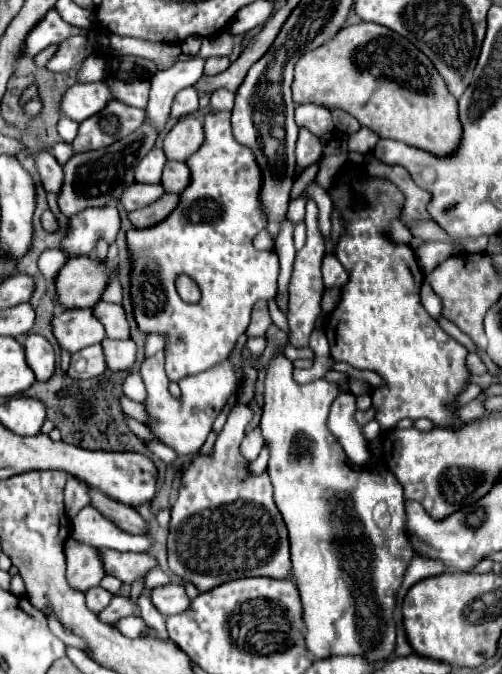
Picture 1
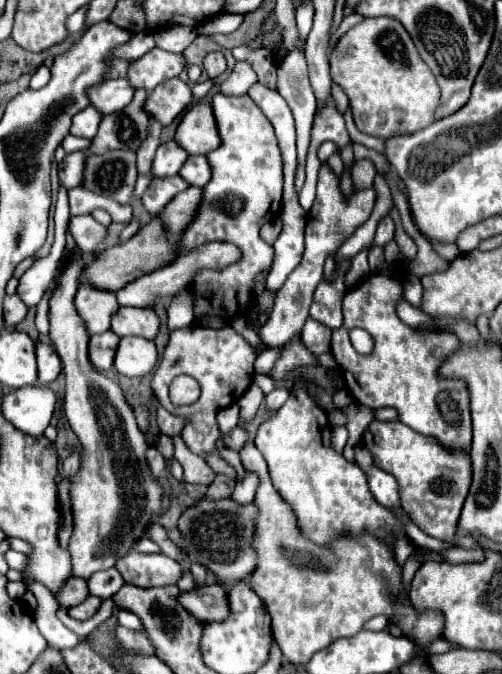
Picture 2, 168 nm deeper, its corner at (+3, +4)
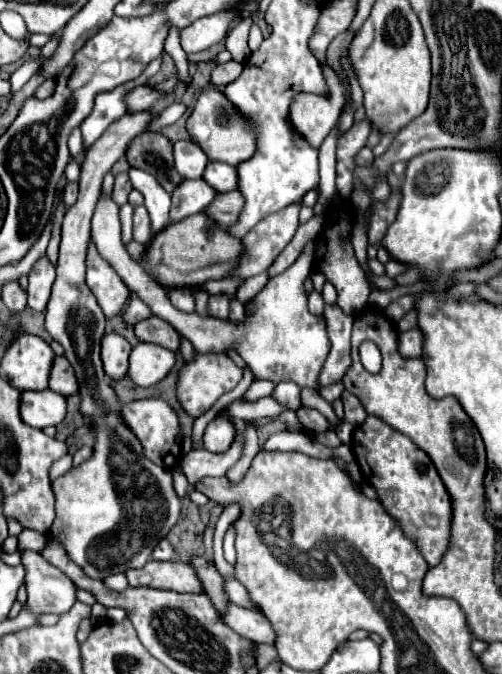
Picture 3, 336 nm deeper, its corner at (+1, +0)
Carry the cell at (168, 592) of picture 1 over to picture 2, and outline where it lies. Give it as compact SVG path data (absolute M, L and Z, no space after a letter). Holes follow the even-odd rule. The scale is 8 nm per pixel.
M203 586L199 590L183 592L181 604L203 622L223 622L229 618L229 588L227 586Z

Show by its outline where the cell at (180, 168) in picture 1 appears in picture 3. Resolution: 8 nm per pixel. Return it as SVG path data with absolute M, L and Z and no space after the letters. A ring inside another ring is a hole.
M209 162L203 172L203 180L209 186L215 186L217 192L229 192L237 188L237 170L225 162Z

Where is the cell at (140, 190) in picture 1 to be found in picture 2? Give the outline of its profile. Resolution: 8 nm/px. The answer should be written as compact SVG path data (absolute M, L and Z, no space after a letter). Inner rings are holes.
M169 176L169 178L155 178L145 196L143 196L143 206L153 214L157 216L179 192L187 190L189 184L181 178L181 176Z

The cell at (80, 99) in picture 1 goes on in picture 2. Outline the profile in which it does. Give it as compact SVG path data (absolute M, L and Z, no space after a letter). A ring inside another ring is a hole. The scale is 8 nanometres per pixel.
M125 78L109 80L101 90L93 90L93 106L97 106L103 114L113 114L123 110L127 104L131 104L135 94L135 88Z

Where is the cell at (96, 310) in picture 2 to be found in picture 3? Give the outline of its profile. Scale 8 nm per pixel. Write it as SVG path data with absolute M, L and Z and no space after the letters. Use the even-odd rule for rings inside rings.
M93 244L89 246L87 252L87 286L97 298L97 304L101 306L105 318L121 314L129 298L129 288L113 272L113 268L97 254Z

